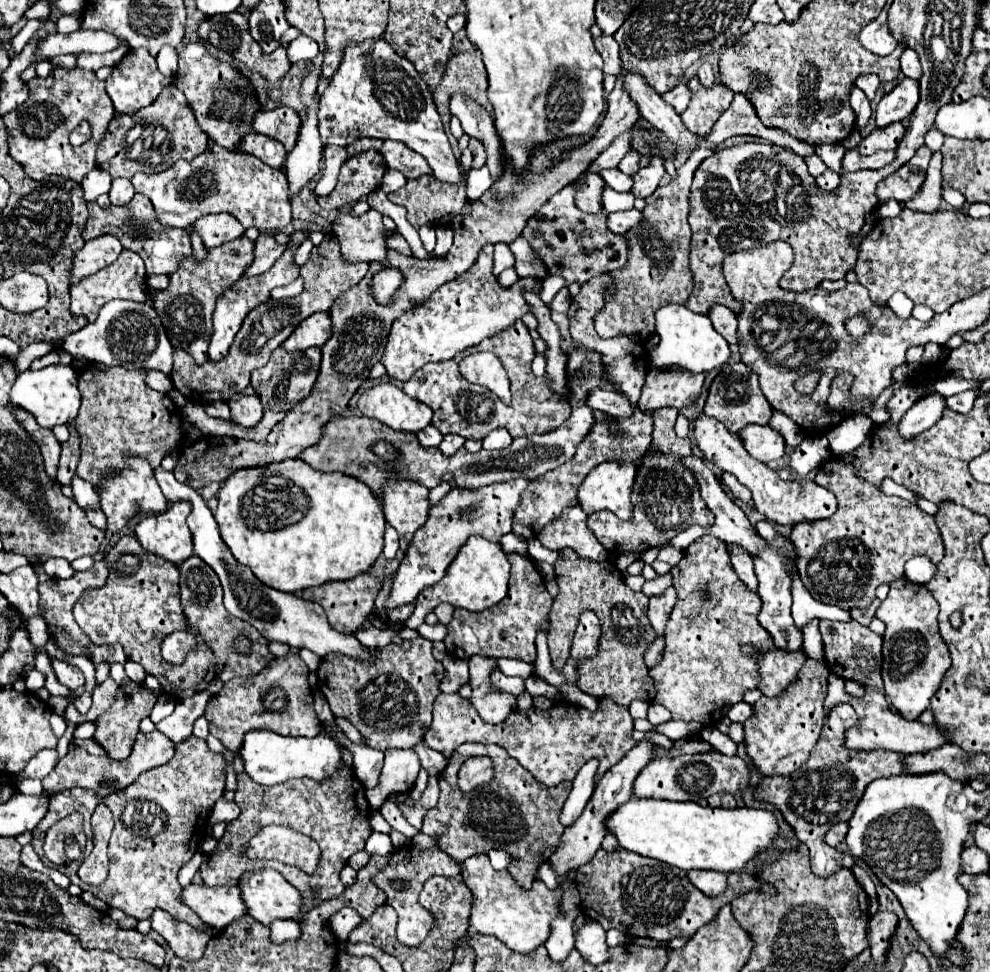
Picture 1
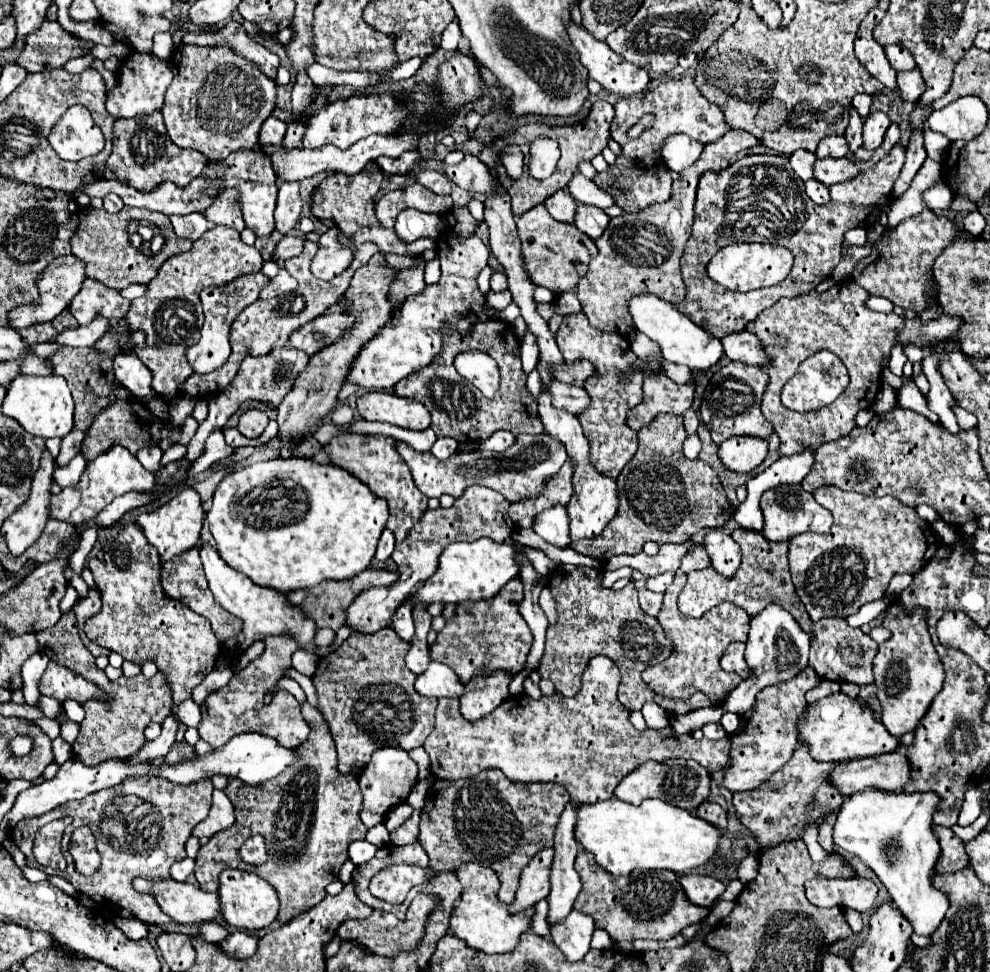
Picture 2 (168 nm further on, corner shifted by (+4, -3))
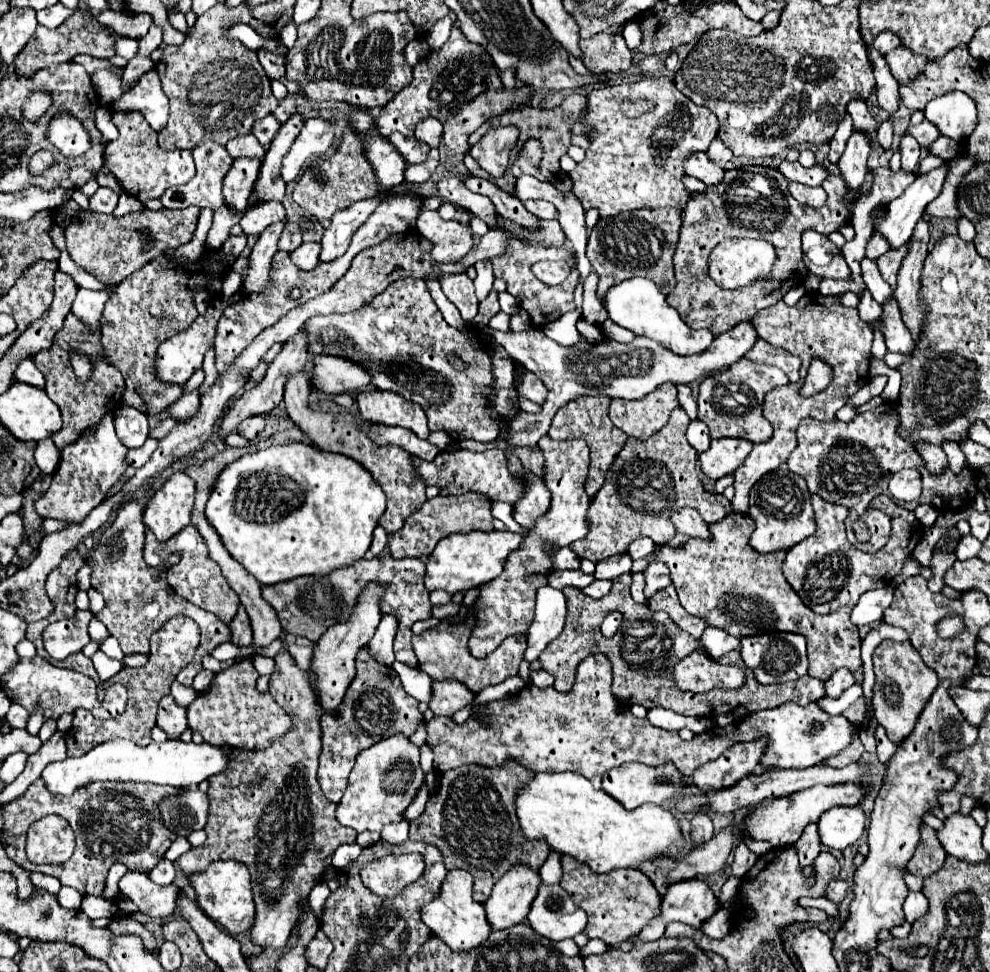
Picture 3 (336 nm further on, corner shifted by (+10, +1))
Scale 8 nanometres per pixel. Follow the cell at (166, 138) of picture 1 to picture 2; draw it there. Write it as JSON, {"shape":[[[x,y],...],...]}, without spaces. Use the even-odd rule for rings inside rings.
{"shape":[[[160,112],[142,118],[128,118],[114,122],[114,140],[112,140],[112,154],[106,160],[104,176],[112,176],[116,180],[128,182],[138,190],[152,190],[160,182],[174,182],[178,186],[190,184],[202,168],[206,166],[206,156],[198,150],[178,148],[170,136],[166,134],[166,126]]]}

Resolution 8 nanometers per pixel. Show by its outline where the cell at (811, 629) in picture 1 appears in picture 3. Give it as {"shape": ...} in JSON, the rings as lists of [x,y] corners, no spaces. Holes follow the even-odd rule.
{"shape":[[[812,496],[812,506],[816,512],[816,532],[796,548],[788,550],[782,570],[794,592],[816,614],[828,614],[840,606],[856,606],[864,592],[888,586],[890,580],[900,574],[906,556],[912,554],[916,542],[924,534],[924,528],[916,520],[914,512],[896,506],[896,514],[890,516],[892,534],[888,544],[876,554],[866,554],[856,550],[846,540],[844,518],[848,516],[848,510],[844,510],[844,506],[824,502],[820,496]]]}

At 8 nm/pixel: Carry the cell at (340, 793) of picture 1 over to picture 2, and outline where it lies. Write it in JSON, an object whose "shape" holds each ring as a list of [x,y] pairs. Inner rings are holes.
{"shape":[[[308,702],[302,704],[302,714],[312,728],[308,740],[298,748],[306,758],[278,774],[278,778],[256,788],[230,778],[224,794],[236,808],[236,822],[224,832],[214,834],[210,842],[200,848],[194,870],[198,886],[206,892],[216,892],[220,888],[218,876],[226,868],[258,872],[260,878],[278,890],[282,902],[278,920],[282,924],[314,908],[328,896],[326,886],[338,878],[340,866],[348,860],[348,846],[354,840],[362,840],[368,832],[360,820],[362,794],[358,780],[352,774],[338,772],[336,744],[324,716]],[[252,834],[262,834],[266,846],[270,846],[270,858],[262,866],[246,866],[238,858],[238,848]]]}

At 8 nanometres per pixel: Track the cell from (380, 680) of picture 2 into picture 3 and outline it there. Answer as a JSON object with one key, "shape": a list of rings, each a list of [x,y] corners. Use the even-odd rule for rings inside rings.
{"shape":[[[366,648],[360,650],[356,658],[356,668],[358,672],[352,684],[348,686],[346,698],[338,706],[338,710],[330,714],[320,708],[322,754],[320,754],[318,782],[322,786],[324,796],[336,804],[344,796],[344,790],[348,786],[348,776],[358,752],[398,732],[404,736],[412,736],[414,730],[418,728],[418,722],[422,720],[422,714],[418,712],[418,700],[414,700],[404,692],[404,688],[400,686],[398,674],[388,666],[376,664],[376,660],[370,658]]]}

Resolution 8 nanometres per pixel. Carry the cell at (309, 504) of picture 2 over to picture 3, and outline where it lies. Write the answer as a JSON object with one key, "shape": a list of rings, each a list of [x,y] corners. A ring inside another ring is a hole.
{"shape":[[[302,442],[268,446],[244,454],[222,470],[206,502],[206,518],[220,534],[230,556],[262,584],[278,584],[306,574],[328,574],[364,558],[372,542],[374,526],[378,526],[378,518],[384,510],[386,496],[362,464],[348,456],[322,452]]]}

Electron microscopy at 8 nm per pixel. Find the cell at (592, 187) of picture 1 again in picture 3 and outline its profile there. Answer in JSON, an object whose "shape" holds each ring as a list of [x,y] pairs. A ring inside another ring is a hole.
{"shape":[[[528,200],[524,202],[524,208],[534,214],[536,218],[542,218],[542,220],[550,220],[550,218],[556,218],[556,208],[544,200]]]}

